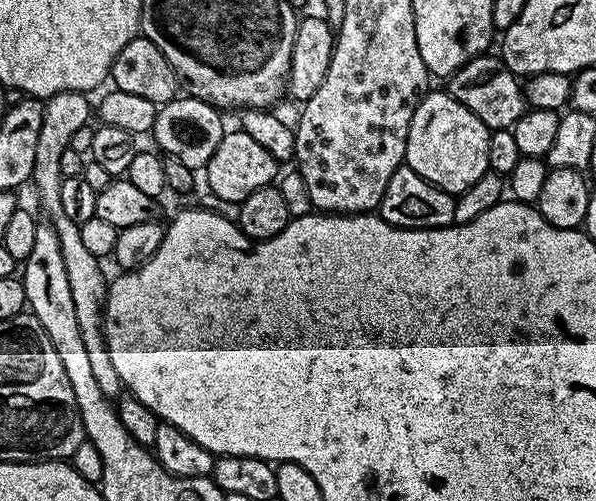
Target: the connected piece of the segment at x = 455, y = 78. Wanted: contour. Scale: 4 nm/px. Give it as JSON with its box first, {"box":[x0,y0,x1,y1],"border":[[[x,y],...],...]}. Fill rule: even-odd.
{"box":[446,57,526,131],"border":[[[488,57],[472,58],[465,66],[455,70],[447,79],[446,90],[454,100],[458,100],[466,108],[470,108],[470,112],[474,112],[474,116],[478,116],[478,120],[482,120],[482,124],[486,124],[489,131],[511,130],[512,125],[523,116],[526,109],[526,90],[521,79],[513,74],[499,57]]]}

